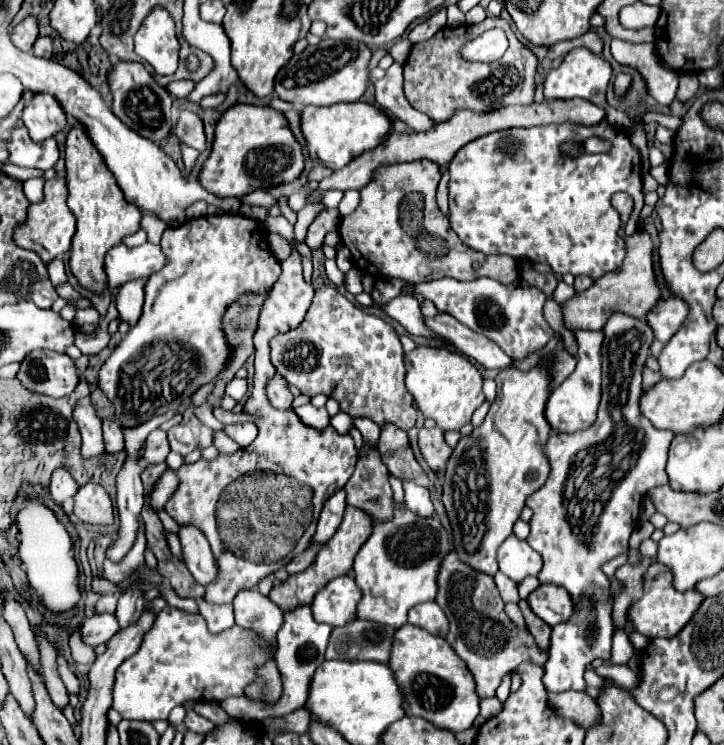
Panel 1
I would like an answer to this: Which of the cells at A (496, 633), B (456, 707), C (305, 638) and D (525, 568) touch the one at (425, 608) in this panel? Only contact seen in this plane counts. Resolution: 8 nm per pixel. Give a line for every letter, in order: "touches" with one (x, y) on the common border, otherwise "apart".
A: touches (445, 616)
B: touches (425, 629)
C: apart
D: apart

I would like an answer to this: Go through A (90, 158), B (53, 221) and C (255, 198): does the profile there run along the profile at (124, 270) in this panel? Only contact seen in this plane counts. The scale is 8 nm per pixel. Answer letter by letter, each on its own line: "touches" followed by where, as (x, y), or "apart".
A: touches (104, 263)
B: apart
C: apart

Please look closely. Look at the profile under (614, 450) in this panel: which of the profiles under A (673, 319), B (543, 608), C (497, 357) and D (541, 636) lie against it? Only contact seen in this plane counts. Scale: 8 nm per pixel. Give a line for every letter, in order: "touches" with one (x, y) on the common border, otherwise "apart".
A: touches (651, 327)
B: touches (568, 594)
C: apart
D: touches (550, 638)

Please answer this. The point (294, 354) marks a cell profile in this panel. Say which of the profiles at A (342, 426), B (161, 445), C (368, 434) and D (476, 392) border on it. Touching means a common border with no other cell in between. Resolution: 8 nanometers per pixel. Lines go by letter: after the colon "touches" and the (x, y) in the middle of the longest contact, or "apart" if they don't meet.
A: touches (348, 413)
B: apart
C: touches (369, 419)
D: touches (404, 382)

